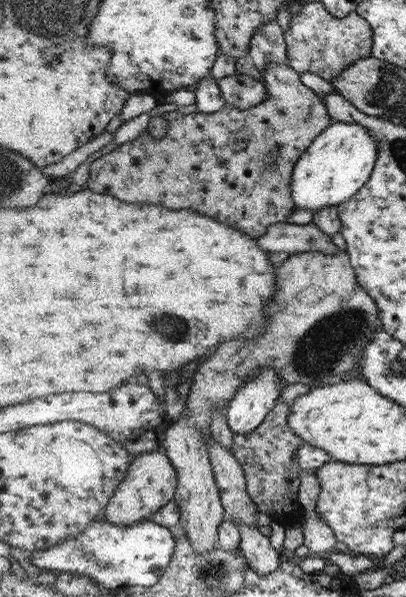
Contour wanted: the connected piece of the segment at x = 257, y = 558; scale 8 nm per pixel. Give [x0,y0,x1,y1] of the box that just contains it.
[236,523,285,576]

